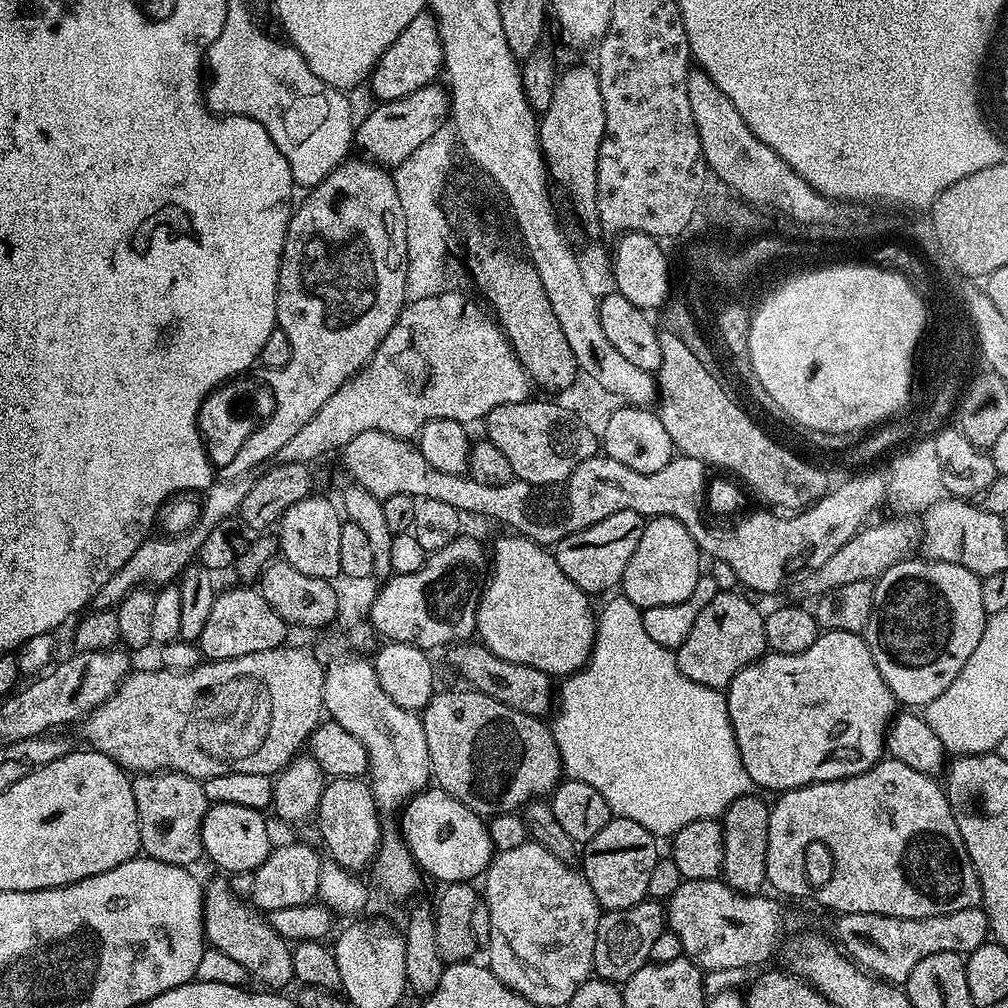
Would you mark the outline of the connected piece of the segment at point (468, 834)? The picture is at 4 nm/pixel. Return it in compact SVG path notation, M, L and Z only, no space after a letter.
M429 786L412 797L398 819L398 831L417 867L425 877L441 880L441 885L475 881L483 877L492 864L494 849L485 817L458 802L449 792L443 792L439 786Z

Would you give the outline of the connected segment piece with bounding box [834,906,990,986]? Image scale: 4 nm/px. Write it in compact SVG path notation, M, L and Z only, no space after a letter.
M983 907L954 910L954 914L938 914L934 918L899 920L882 914L845 912L837 915L834 940L865 972L890 984L907 985L910 974L922 958L939 952L967 954L978 950L989 939L988 916Z

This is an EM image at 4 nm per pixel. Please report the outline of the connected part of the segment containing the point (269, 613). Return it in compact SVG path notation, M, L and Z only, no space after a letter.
M259 587L228 588L219 593L210 609L210 618L202 629L198 641L200 655L205 661L242 658L246 654L258 654L262 650L274 650L285 643L290 633L289 625L274 614L270 602L262 598Z

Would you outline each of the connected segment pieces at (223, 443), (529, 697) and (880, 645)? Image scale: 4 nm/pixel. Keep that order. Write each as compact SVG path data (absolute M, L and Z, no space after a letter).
M233 378L220 385L205 398L202 415L198 421L200 434L208 450L208 459L213 469L222 472L239 455L244 443L252 439L257 431L272 417L277 408L275 391L263 380Z
M482 642L472 643L453 644L446 652L449 666L468 683L465 685L469 689L486 694L502 702L502 706L510 706L510 710L518 710L522 714L541 718L549 715L554 704L553 677L546 675L542 670L534 670L534 666L522 666L518 662L498 658L498 654L494 654Z
M909 558L890 566L875 581L874 606L870 622L862 633L878 666L878 674L890 686L893 696L904 706L923 706L934 702L958 673L966 666L970 654L982 639L982 630L988 622L988 611L982 606L981 577L976 576L966 566L954 562L938 562L927 558Z

